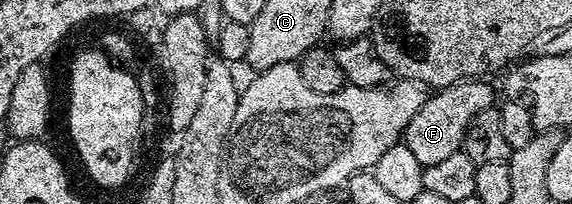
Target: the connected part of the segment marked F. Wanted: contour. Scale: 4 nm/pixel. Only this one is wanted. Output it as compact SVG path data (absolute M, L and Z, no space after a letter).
M470 78L426 95L423 106L419 106L415 118L411 118L403 133L407 150L411 150L411 154L415 154L423 166L435 166L435 162L440 162L442 158L462 151L465 131L467 126L471 126L471 118L494 107L493 88L485 82L481 78Z

